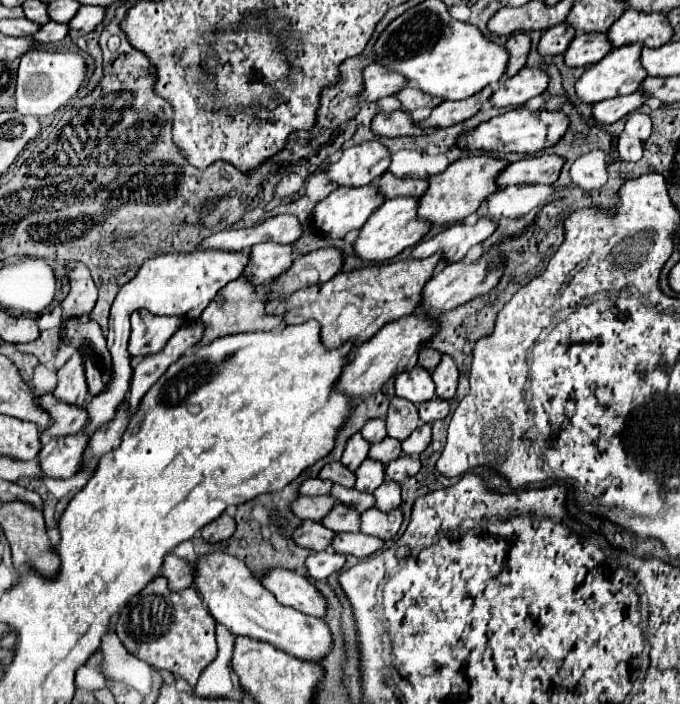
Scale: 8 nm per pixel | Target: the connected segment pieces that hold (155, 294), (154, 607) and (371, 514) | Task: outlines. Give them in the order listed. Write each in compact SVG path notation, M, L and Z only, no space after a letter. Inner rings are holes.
M195 250L195 252L173 252L173 254L159 254L143 262L139 272L133 280L129 280L125 286L121 286L113 306L111 306L111 318L109 318L109 336L107 346L113 356L113 378L105 392L97 394L89 406L89 424L83 430L85 434L95 432L99 426L107 424L119 406L123 402L125 394L129 392L129 380L131 380L131 358L127 352L129 342L129 316L139 310L159 310L159 316L179 316L183 320L199 320L201 312L207 308L207 304L217 296L221 288L225 288L231 280L239 278L249 262L247 252L227 252L227 250Z
M163 576L151 580L139 596L133 596L125 604L119 612L117 636L133 656L157 670L169 670L175 678L183 678L191 688L197 684L205 666L217 656L215 620L203 606L197 590L187 588L171 592Z
M369 508L361 514L361 532L381 540L391 540L399 532L401 522L403 514L399 508L391 512L379 512L377 508Z

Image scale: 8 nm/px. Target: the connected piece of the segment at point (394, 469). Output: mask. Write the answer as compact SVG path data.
M405 454L399 456L399 460L393 460L385 466L385 476L393 482L401 482L407 476L415 476L421 468L421 462L417 458L409 458Z

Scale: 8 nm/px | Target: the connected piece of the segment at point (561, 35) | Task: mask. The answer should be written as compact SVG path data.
M567 24L553 26L543 32L539 40L539 52L543 56L557 56L567 50L567 44L575 38L575 28L567 28Z

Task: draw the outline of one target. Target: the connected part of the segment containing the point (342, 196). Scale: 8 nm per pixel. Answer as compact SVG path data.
M375 184L365 186L339 186L313 210L315 228L329 238L343 238L351 230L359 230L385 202Z

